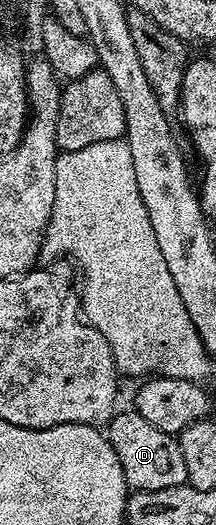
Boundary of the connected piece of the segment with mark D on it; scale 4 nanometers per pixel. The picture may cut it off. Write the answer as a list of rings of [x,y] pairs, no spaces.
[[[133,409],[119,410],[105,428],[104,434],[110,440],[116,457],[120,457],[120,469],[124,469],[127,488],[134,491],[155,491],[180,487],[186,483],[188,465],[184,465],[184,453],[175,436],[148,425]]]

